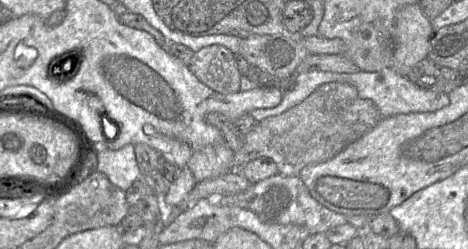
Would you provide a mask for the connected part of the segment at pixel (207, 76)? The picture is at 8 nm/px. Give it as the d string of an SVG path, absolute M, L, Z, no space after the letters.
M222 45L203 47L194 53L191 71L207 87L220 93L241 91L236 55Z

